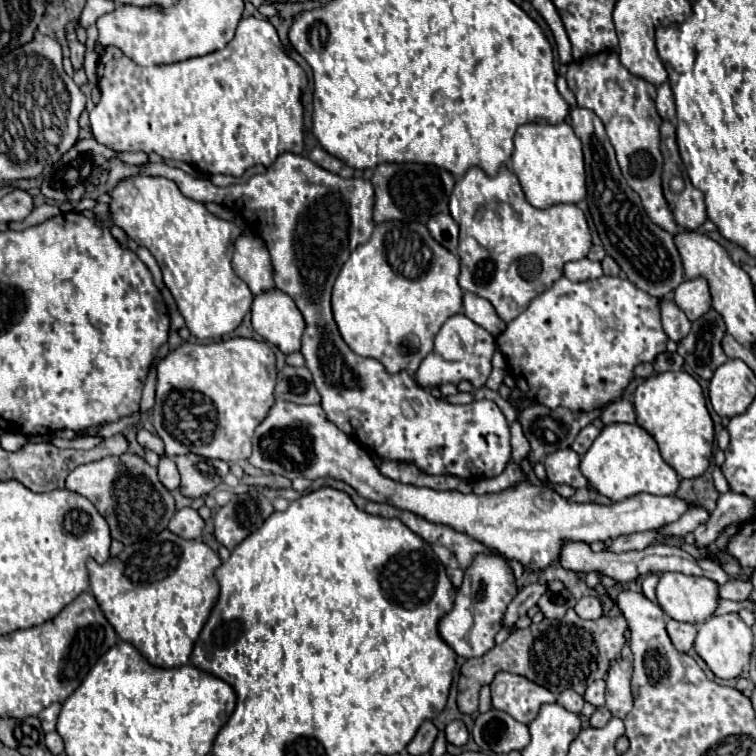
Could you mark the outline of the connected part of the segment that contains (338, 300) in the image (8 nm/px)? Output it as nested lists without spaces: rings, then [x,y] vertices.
[[[402,221],[378,223],[372,237],[364,245],[358,245],[356,251],[342,265],[334,283],[332,311],[342,339],[354,353],[380,361],[388,373],[408,371],[410,375],[414,375],[422,359],[432,351],[434,337],[440,331],[442,323],[448,317],[462,313],[464,293],[458,285],[458,275],[458,255],[436,243],[426,225]]]

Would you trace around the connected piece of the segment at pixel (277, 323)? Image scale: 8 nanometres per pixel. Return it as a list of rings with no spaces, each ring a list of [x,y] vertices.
[[[274,289],[272,293],[260,293],[254,297],[252,327],[268,343],[288,355],[300,351],[306,321],[294,301],[280,289]]]

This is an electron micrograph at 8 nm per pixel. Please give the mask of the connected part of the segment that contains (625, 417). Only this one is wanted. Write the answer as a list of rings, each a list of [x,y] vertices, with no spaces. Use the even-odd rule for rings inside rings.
[[[622,399],[622,401],[616,401],[616,403],[608,405],[604,409],[600,421],[604,425],[612,425],[612,423],[634,423],[636,415],[634,415],[634,407],[632,407],[630,399]]]

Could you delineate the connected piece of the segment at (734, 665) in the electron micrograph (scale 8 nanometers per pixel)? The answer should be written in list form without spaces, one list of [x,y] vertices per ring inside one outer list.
[[[728,613],[720,617],[710,617],[698,627],[698,637],[694,643],[696,653],[706,661],[710,671],[718,679],[736,679],[744,671],[752,653],[752,629],[740,619],[738,613]]]

